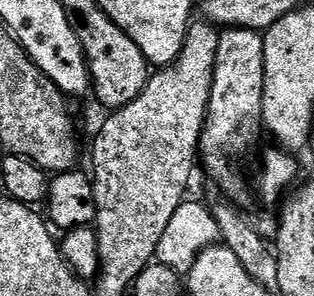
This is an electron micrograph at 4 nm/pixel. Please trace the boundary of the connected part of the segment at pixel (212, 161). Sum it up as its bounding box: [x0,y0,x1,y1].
[200,25,264,202]

